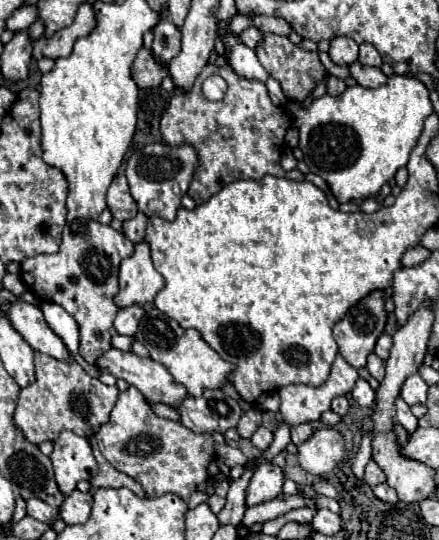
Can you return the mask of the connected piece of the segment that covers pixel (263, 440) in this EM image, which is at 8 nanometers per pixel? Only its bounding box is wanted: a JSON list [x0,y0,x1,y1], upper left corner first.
[250,427,274,451]

